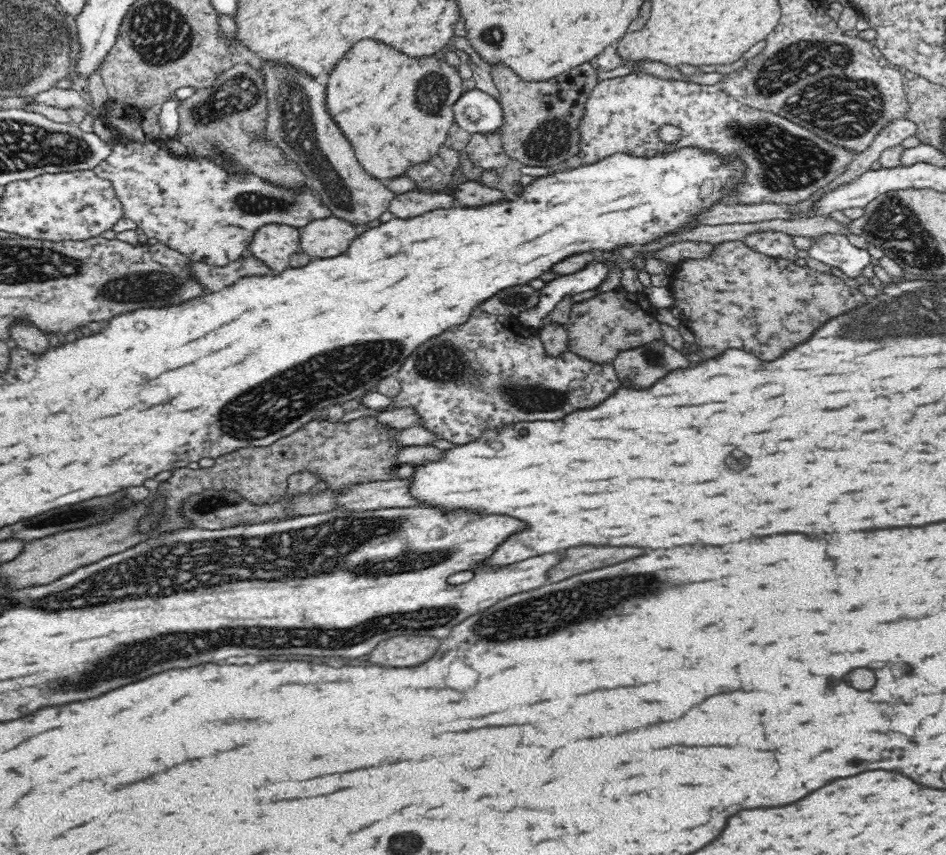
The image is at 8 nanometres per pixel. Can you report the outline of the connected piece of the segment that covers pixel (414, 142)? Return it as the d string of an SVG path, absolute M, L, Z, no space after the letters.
M364 38L356 42L334 72L324 76L326 86L326 107L332 118L338 122L346 138L352 142L362 168L372 176L392 178L404 174L410 165L430 160L446 142L448 130L455 122L451 106L462 94L462 76L458 67L450 65L445 57L426 55L410 57L402 54L386 42Z

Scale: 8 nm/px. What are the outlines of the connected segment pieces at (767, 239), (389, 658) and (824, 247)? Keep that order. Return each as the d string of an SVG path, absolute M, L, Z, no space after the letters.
M760 232L760 234L746 236L744 242L752 250L765 256L793 261L796 258L797 249L791 243L792 237L790 234L781 232Z
M394 636L380 642L368 654L368 660L380 666L416 666L430 660L438 644L438 638L428 636Z
M822 234L812 240L807 250L812 257L828 266L842 269L849 277L862 277L862 269L871 262L867 250L854 247L846 236L840 234Z

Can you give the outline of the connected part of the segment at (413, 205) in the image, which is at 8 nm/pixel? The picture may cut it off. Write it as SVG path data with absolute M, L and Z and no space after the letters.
M418 188L396 195L388 210L402 220L416 218L432 210L455 208L455 197L450 192L427 192Z

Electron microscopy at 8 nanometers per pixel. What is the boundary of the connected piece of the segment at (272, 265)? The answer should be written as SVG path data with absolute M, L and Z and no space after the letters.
M270 224L261 226L253 232L250 250L261 262L271 270L282 272L288 268L288 260L294 253L300 253L300 229L286 224Z

